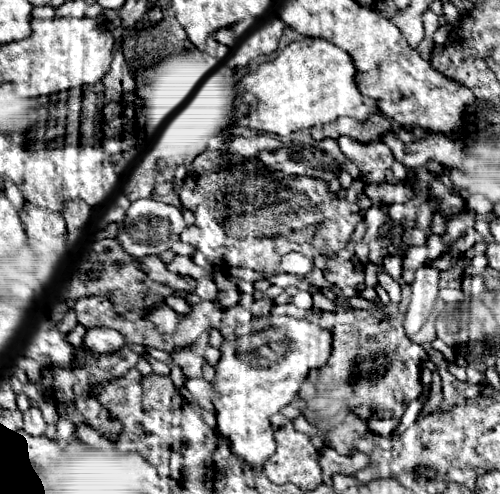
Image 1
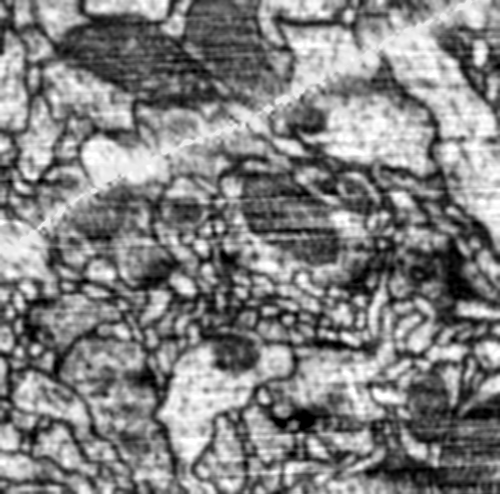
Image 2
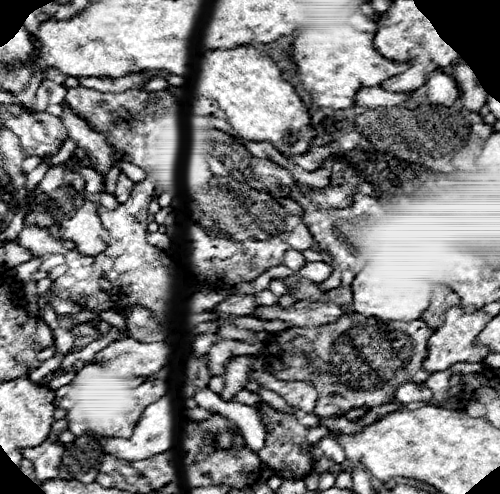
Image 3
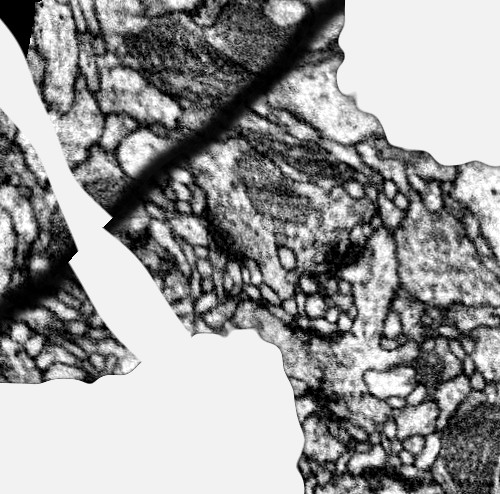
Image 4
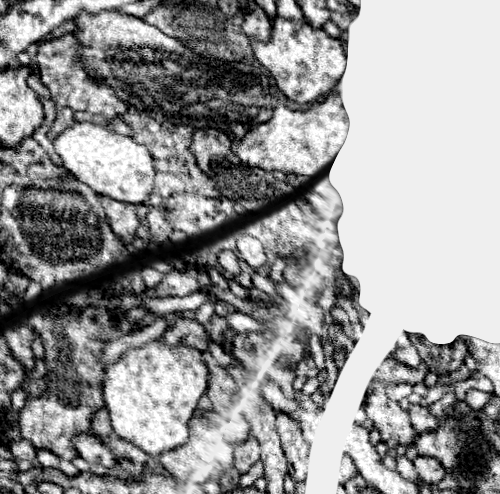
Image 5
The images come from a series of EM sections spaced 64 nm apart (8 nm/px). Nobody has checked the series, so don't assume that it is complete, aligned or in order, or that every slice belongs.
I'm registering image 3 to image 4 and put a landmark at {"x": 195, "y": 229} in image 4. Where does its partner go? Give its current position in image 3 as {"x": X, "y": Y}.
{"x": 247, "y": 304}

